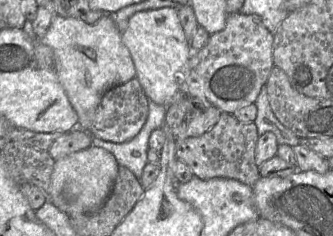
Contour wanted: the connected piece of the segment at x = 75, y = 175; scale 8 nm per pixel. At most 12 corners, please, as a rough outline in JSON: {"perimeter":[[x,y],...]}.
{"perimeter":[[90,146],[54,162],[47,191],[68,216],[98,211],[119,165]]}

